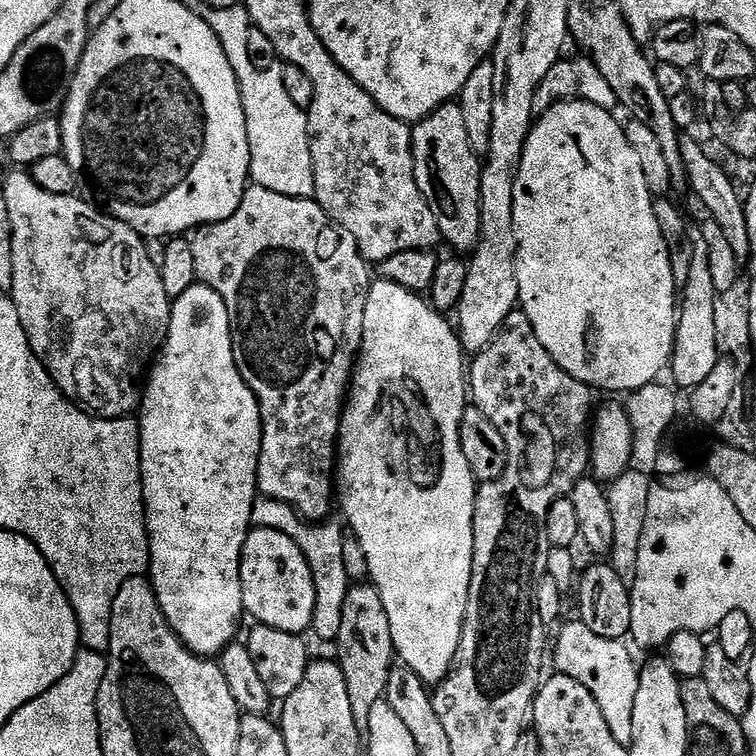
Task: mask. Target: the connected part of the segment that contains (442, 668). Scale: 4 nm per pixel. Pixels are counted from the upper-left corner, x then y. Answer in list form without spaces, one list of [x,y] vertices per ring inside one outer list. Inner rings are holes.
[[[377,279],[368,289],[360,352],[353,367],[350,395],[347,397],[340,417],[340,439],[334,473],[334,492],[338,497],[338,508],[344,511],[344,516],[348,519],[349,526],[352,527],[349,528],[351,535],[356,536],[358,542],[362,542],[362,550],[366,550],[371,583],[380,592],[382,604],[386,608],[386,614],[389,615],[395,655],[429,686],[435,686],[448,677],[448,668],[454,662],[454,654],[462,638],[472,577],[474,502],[478,487],[478,481],[470,470],[470,462],[466,462],[466,454],[462,454],[462,442],[460,441],[460,419],[466,407],[466,360],[464,364],[466,353],[460,347],[457,329],[453,325],[451,328],[444,320],[447,319],[437,312],[423,295],[406,290],[394,282]]]

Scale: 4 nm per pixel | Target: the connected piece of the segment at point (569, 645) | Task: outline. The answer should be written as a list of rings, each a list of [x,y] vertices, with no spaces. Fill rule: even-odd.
[[[573,620],[561,630],[556,640],[555,671],[574,678],[590,690],[610,726],[610,734],[614,734],[620,744],[628,746],[633,740],[633,712],[639,669],[625,646],[621,641],[599,638],[584,623]]]

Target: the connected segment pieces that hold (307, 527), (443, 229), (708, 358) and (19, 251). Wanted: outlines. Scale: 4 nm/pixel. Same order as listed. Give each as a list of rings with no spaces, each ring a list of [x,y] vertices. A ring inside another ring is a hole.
[[[260,496],[254,502],[252,522],[255,527],[278,530],[282,534],[286,534],[293,538],[295,544],[302,550],[304,557],[307,558],[311,574],[314,576],[315,616],[312,619],[313,633],[317,639],[337,641],[342,623],[342,606],[350,587],[346,566],[343,565],[343,529],[335,528],[334,525],[328,523],[323,526],[313,526],[304,517],[298,515],[289,504],[272,500],[268,496]]]
[[[449,102],[435,108],[430,115],[415,121],[411,129],[414,178],[434,214],[434,222],[438,222],[440,239],[460,252],[471,253],[480,241],[482,160],[470,146],[459,103]]]
[[[696,250],[693,254],[693,265],[678,296],[678,315],[676,318],[676,337],[672,343],[670,361],[671,383],[677,389],[691,390],[702,386],[714,366],[722,359],[718,350],[717,331],[714,328],[714,304],[718,293],[714,286],[714,277],[710,275],[710,266],[706,254]]]
[[[12,170],[7,173],[5,194],[13,236],[14,278],[10,295],[18,310],[22,330],[26,330],[28,345],[32,347],[32,352],[42,362],[44,369],[51,374],[52,381],[60,387],[60,391],[69,400],[95,415],[104,417],[105,420],[131,417],[142,403],[142,389],[145,387],[150,365],[157,359],[158,353],[164,347],[164,340],[168,337],[170,318],[172,317],[172,301],[168,299],[166,286],[162,286],[160,269],[154,266],[154,262],[150,262],[145,237],[140,236],[122,221],[108,215],[95,203],[89,202],[87,199],[79,200],[79,195],[46,194],[46,190],[39,188],[32,181],[31,175],[24,170]]]

